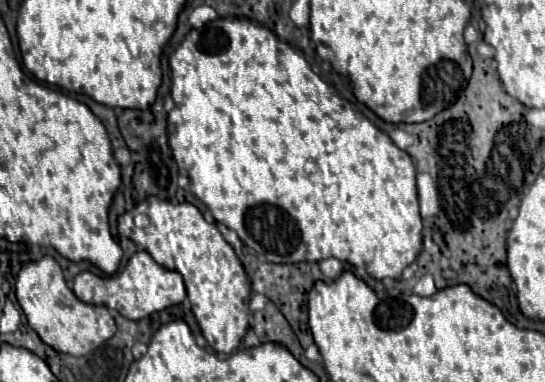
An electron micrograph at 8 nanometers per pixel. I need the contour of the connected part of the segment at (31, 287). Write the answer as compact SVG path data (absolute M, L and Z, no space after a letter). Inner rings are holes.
M44 256L38 262L28 262L26 266L22 266L16 278L16 298L28 318L28 324L48 346L58 352L70 356L84 356L96 350L116 332L116 324L108 308L78 300L76 294L66 286L62 268L52 256Z

